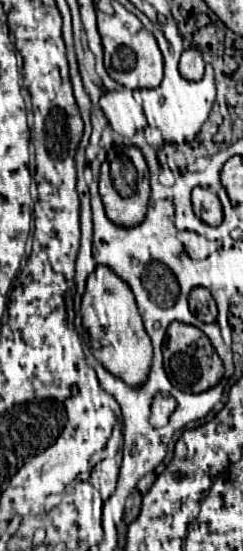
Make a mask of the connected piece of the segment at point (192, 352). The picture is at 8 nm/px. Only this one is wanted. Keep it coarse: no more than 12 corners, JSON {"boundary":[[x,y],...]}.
{"boundary":[[168,326],[162,354],[172,386],[204,392],[224,374],[196,326]]}

